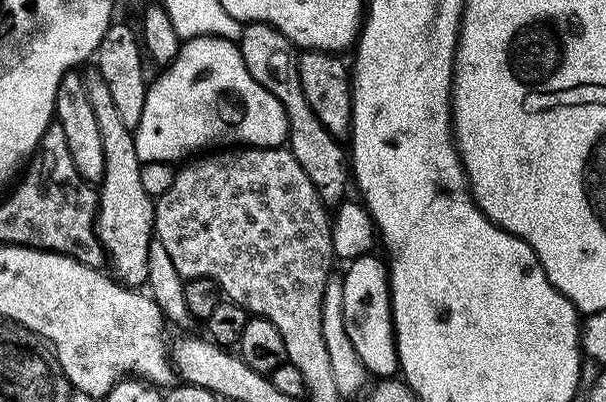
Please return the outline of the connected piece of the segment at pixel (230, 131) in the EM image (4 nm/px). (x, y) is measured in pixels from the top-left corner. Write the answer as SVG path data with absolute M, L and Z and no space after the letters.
M191 36L174 60L158 73L147 87L140 126L133 129L139 160L182 162L193 157L197 148L281 148L287 143L289 124L284 107L252 78L235 41L219 36Z

